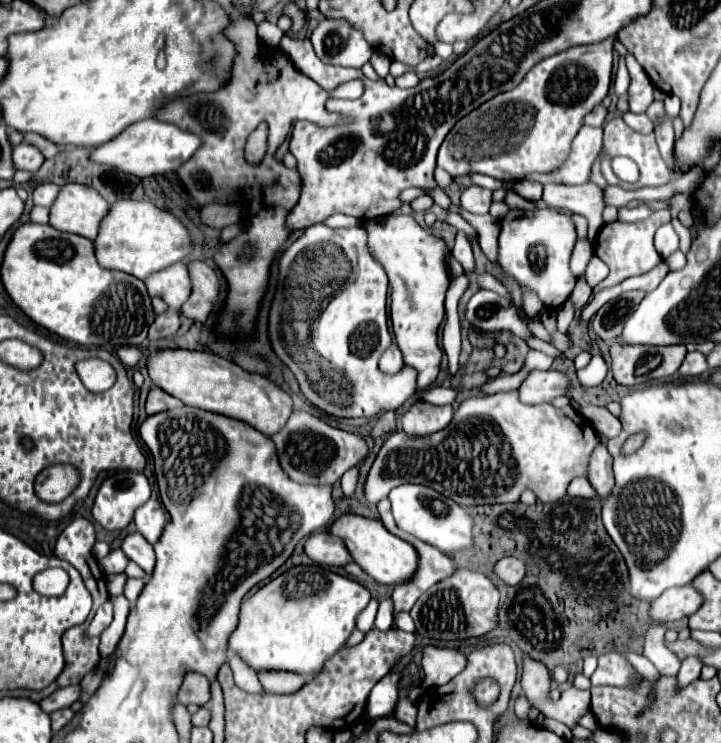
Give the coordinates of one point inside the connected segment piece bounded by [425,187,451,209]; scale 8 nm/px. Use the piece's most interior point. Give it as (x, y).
(442, 199)

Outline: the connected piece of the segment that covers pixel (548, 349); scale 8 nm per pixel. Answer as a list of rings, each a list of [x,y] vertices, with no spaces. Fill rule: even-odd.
[[[537,337],[529,339],[527,343],[529,343],[529,347],[531,347],[531,349],[539,349],[539,351],[543,351],[543,353],[551,355],[551,357],[559,357],[559,355],[561,355],[561,351],[557,351],[553,345],[549,345],[549,343],[545,343],[545,341],[537,339]]]

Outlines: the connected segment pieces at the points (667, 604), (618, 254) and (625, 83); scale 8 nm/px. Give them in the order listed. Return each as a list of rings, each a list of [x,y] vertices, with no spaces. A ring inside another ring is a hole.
[[[673,587],[649,603],[649,617],[655,623],[673,623],[695,613],[701,607],[701,601],[701,593],[693,587]]]
[[[653,213],[649,219],[635,221],[635,223],[613,221],[609,225],[603,225],[603,229],[599,231],[599,237],[597,237],[595,251],[607,263],[609,275],[599,283],[599,289],[613,287],[633,275],[643,275],[645,271],[651,271],[655,265],[659,265],[661,257],[653,247],[653,235],[663,223],[669,223],[669,221],[671,221],[671,213]]]
[[[619,59],[619,71],[617,71],[617,79],[615,79],[615,93],[621,97],[627,89],[629,89],[629,71],[625,69],[625,60]]]

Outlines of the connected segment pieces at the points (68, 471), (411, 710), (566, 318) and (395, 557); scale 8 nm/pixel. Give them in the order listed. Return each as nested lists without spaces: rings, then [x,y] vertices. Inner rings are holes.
[[[49,465],[37,475],[35,495],[47,503],[63,501],[79,485],[79,471],[73,465]]]
[[[405,697],[405,699],[399,699],[397,705],[395,705],[395,711],[393,715],[401,721],[405,721],[407,725],[415,725],[415,717],[417,717],[417,709],[415,705]]]
[[[567,299],[559,309],[557,309],[557,323],[559,323],[559,331],[561,333],[567,333],[567,327],[569,327],[569,323],[573,321],[573,317],[575,317],[575,305],[573,305],[573,301],[571,299]]]
[[[343,513],[327,527],[327,533],[333,533],[335,537],[343,539],[353,561],[377,583],[385,583],[385,585],[405,583],[417,569],[415,547],[411,543],[391,535],[379,519],[367,519],[367,517],[361,517],[355,513]]]

